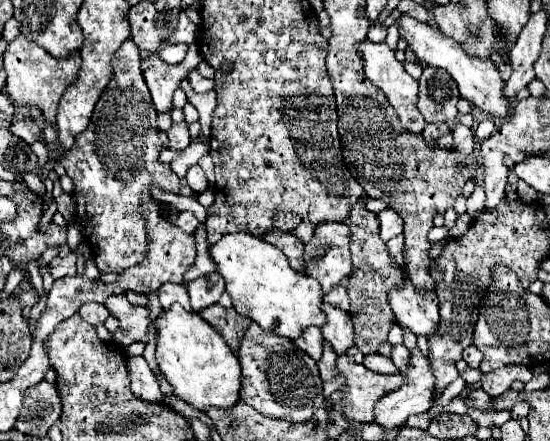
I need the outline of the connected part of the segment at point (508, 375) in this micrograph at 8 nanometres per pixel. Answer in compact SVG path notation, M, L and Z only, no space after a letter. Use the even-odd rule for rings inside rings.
M509 365L509 367L499 367L499 369L491 371L491 373L483 373L481 375L481 389L487 395L497 397L497 395L505 393L515 379L531 379L529 367Z

